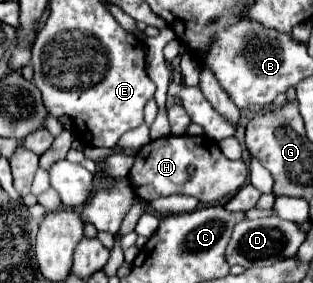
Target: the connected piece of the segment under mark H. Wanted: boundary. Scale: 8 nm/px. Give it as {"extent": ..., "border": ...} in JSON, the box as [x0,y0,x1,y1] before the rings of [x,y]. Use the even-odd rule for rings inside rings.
{"extent":[128,136,248,204],"border":[[[166,136],[152,140],[138,150],[130,170],[132,174],[128,174],[128,180],[142,202],[152,202],[172,194],[188,194],[196,196],[204,204],[212,204],[216,200],[234,196],[248,178],[248,166],[242,160],[228,160],[220,152],[218,142],[208,136]],[[188,166],[194,166],[190,176]]]}

